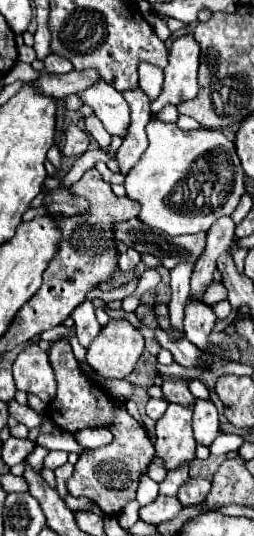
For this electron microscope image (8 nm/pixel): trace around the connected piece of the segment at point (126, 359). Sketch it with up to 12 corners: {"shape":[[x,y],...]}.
{"shape":[[110,320],[88,346],[88,364],[126,378],[144,352],[128,320]]}

